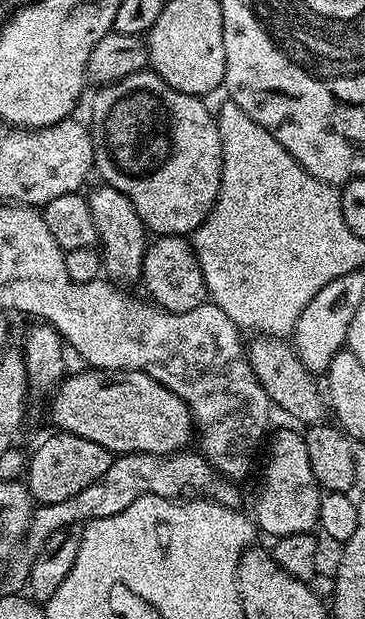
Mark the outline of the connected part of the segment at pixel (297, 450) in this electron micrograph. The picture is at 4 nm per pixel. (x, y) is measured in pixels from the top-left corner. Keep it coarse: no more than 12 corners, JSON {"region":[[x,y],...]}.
{"region":[[271,433],[254,523],[269,538],[312,532],[322,489],[303,435]]}

